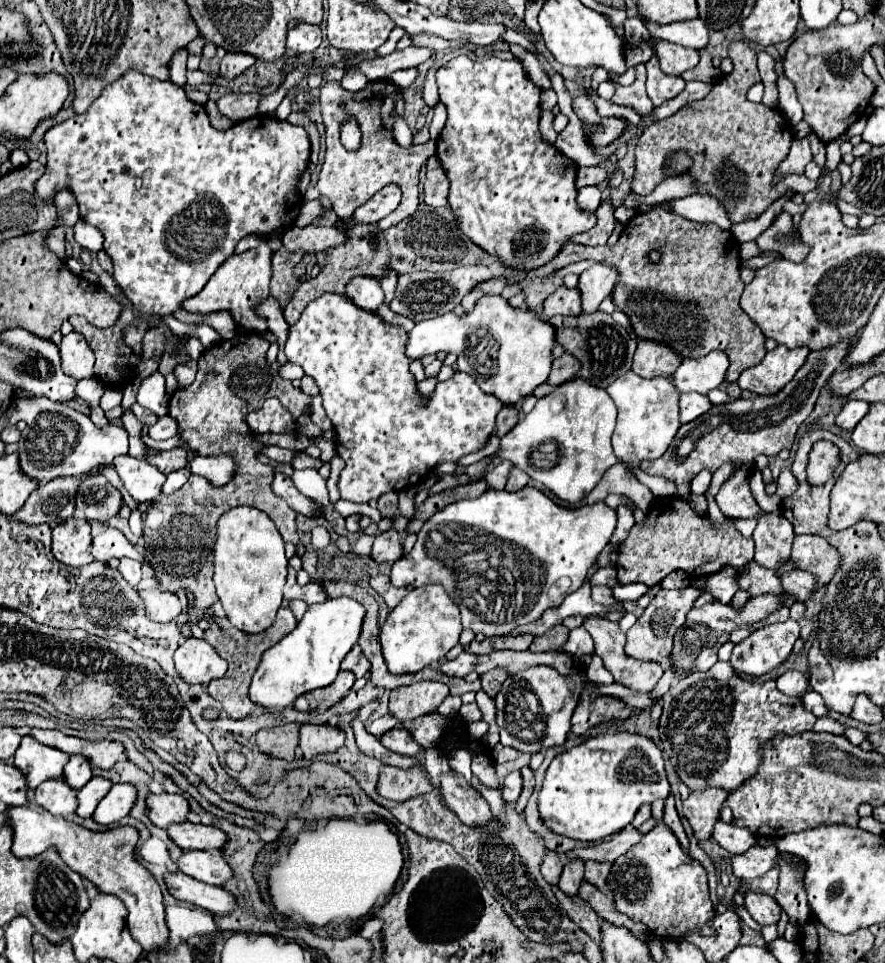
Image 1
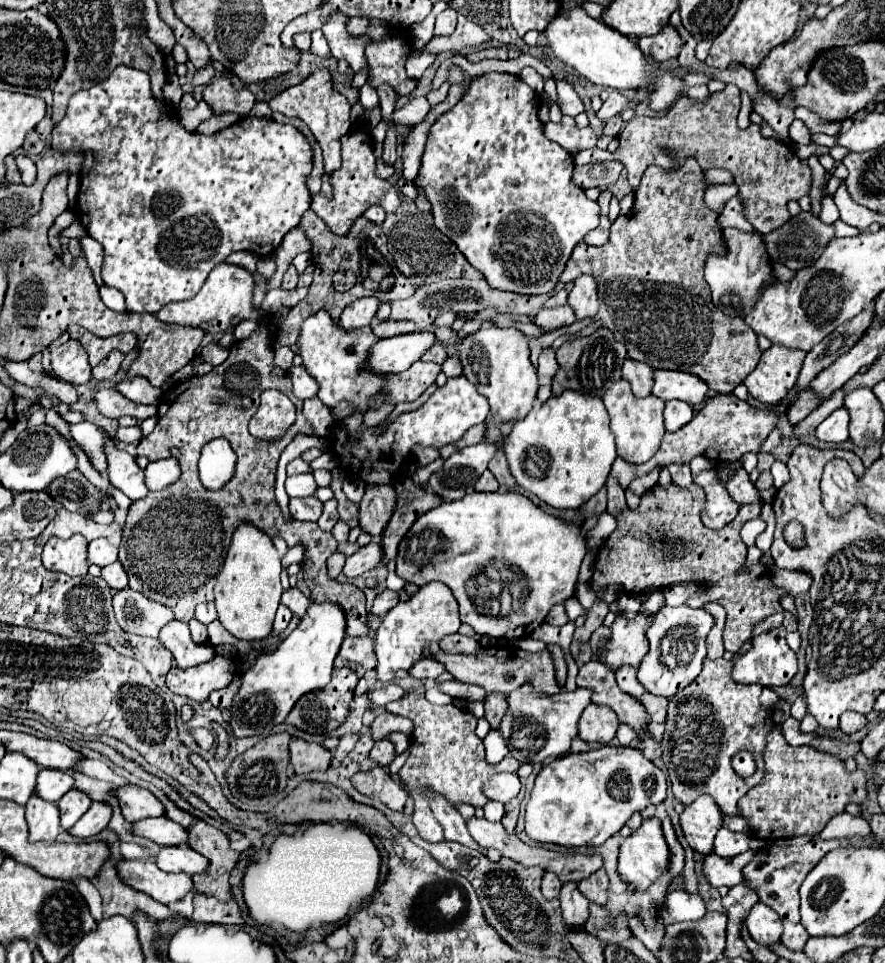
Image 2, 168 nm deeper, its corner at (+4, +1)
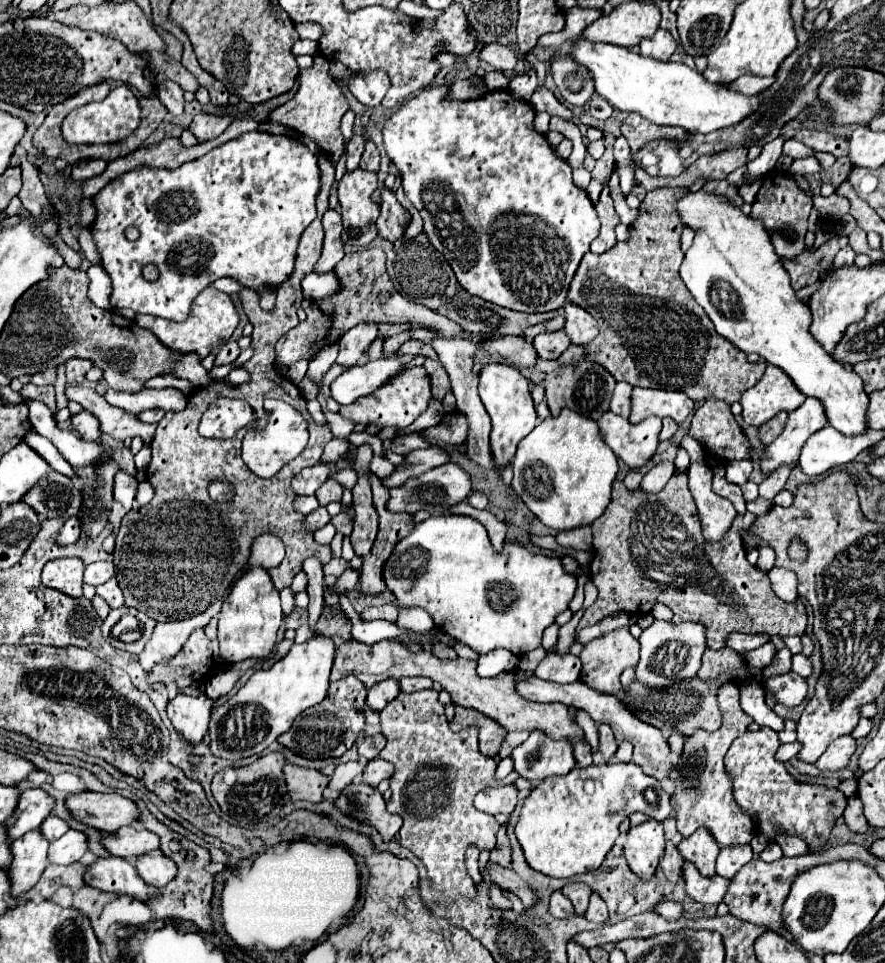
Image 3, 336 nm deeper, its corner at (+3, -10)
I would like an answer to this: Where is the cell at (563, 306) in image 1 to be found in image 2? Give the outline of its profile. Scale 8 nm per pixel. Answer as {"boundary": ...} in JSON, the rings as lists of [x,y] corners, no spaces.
{"boundary":[[[566,303],[566,305],[560,305],[560,307],[542,307],[538,311],[538,315],[534,317],[534,321],[544,327],[546,331],[552,331],[556,327],[564,327],[564,325],[572,325],[576,321],[576,315],[572,311],[572,307]]]}

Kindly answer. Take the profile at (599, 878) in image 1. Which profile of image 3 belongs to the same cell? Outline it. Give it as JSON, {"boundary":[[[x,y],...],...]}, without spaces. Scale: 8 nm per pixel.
{"boundary":[[[593,894],[593,896],[591,896],[589,910],[587,910],[585,918],[587,918],[589,922],[597,922],[597,924],[601,924],[601,922],[607,922],[607,920],[609,920],[609,916],[607,916],[607,906],[605,906],[603,898],[599,898],[597,894]]]}

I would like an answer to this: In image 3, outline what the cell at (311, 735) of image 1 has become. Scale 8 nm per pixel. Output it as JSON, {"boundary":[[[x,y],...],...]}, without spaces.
{"boundary":[[[289,762],[283,766],[283,776],[285,776],[289,798],[293,802],[297,802],[297,800],[321,802],[321,798],[323,798],[321,794],[329,782],[329,778],[323,776],[321,772],[309,770],[309,768],[299,768]]]}

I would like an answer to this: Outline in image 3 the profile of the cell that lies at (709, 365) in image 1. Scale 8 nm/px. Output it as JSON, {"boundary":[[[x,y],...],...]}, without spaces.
{"boundary":[[[633,388],[631,392],[631,414],[633,424],[641,422],[647,416],[671,418],[681,424],[695,408],[695,402],[681,392],[663,392],[649,388]]]}

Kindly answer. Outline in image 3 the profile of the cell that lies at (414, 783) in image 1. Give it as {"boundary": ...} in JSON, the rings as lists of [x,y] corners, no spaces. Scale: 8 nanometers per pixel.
{"boundary":[[[367,784],[345,786],[341,796],[335,800],[335,808],[349,818],[373,826],[381,834],[383,842],[393,840],[401,828],[401,818],[389,814],[379,790]]]}

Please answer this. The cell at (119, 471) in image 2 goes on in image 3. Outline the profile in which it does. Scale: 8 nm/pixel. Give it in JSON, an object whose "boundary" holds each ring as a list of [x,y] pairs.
{"boundary":[[[119,470],[115,476],[115,500],[121,502],[125,510],[131,510],[135,494],[137,494],[137,480]]]}

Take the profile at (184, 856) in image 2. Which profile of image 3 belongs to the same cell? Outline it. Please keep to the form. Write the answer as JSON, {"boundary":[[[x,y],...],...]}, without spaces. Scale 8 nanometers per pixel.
{"boundary":[[[155,852],[155,854],[143,854],[135,858],[133,866],[139,870],[139,876],[149,884],[149,886],[165,886],[177,876],[177,866],[171,862],[167,856]]]}

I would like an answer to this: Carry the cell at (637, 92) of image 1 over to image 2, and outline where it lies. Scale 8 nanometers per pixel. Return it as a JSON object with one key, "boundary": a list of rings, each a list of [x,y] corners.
{"boundary":[[[610,93],[610,97],[604,101],[604,105],[602,105],[602,109],[598,111],[598,117],[602,119],[602,121],[608,121],[610,117],[614,117],[614,115],[618,115],[618,113],[622,113],[624,109],[628,109],[630,107],[630,99],[624,95],[624,93]]]}

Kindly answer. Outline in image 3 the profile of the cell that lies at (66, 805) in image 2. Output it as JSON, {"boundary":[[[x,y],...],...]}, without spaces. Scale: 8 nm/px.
{"boundary":[[[47,816],[47,818],[43,820],[43,824],[39,826],[39,832],[41,832],[49,842],[53,842],[53,840],[59,838],[59,836],[63,836],[67,830],[69,830],[69,828],[67,828],[67,822],[61,820],[61,818],[57,818],[57,816]]]}

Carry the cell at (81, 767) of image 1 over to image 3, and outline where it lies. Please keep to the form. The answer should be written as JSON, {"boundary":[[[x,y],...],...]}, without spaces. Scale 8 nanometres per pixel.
{"boundary":[[[39,788],[25,790],[19,796],[19,806],[15,808],[15,814],[3,824],[7,826],[9,842],[21,838],[31,830],[37,830],[41,822],[49,816],[51,808],[53,808],[53,798],[47,792]]]}

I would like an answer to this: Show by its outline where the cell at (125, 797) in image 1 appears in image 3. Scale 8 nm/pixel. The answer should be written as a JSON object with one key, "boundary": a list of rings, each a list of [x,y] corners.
{"boundary":[[[69,830],[67,834],[63,834],[59,840],[51,842],[49,846],[49,862],[51,864],[73,864],[77,860],[81,860],[81,856],[87,852],[87,838],[83,832],[77,830]]]}

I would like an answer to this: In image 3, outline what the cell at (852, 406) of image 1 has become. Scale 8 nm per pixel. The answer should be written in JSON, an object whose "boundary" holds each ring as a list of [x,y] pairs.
{"boundary":[[[823,426],[803,444],[799,468],[803,474],[815,478],[835,466],[849,464],[859,452],[867,448],[869,440],[865,436],[845,436],[831,426]]]}

